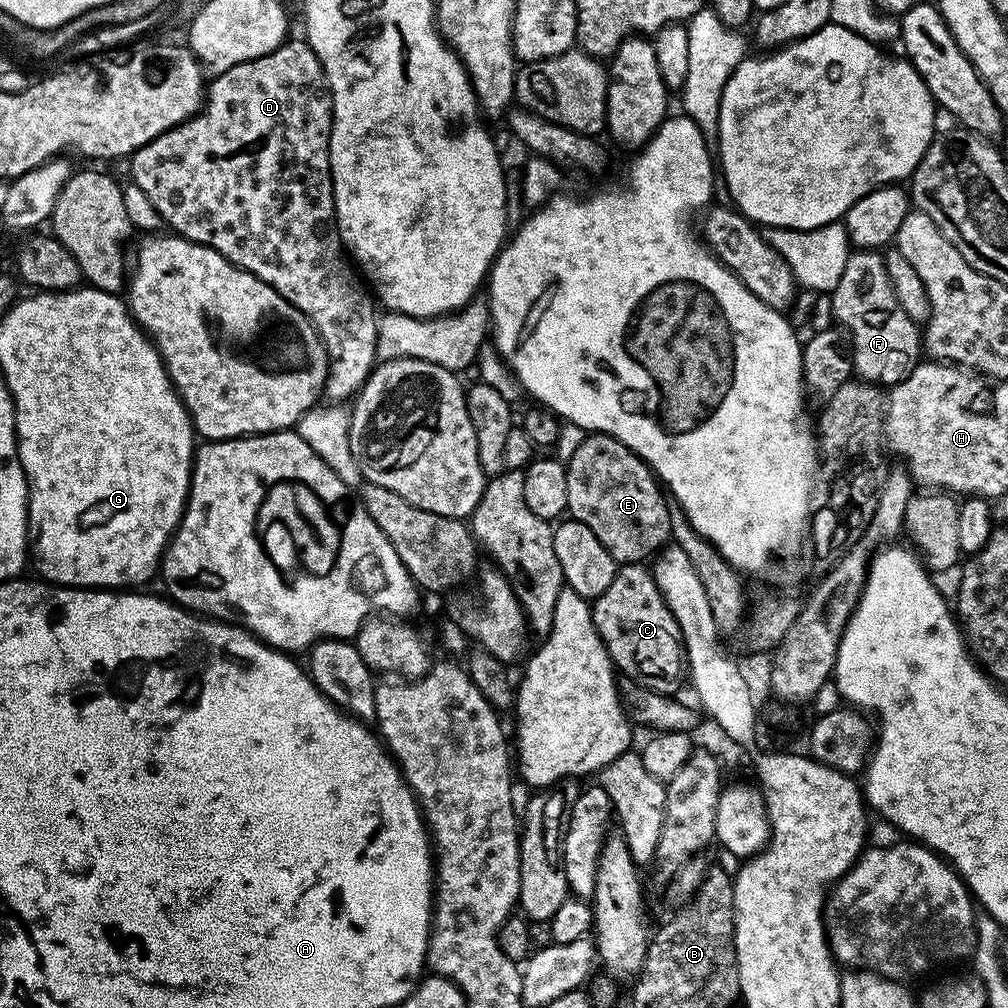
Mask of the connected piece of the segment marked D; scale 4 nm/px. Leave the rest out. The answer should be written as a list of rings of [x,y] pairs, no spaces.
[[[292,38],[281,44],[278,50],[274,50],[262,58],[242,62],[230,70],[219,73],[213,80],[216,81],[213,84],[211,81],[207,85],[206,99],[195,116],[183,120],[178,126],[166,130],[161,136],[146,142],[146,146],[142,146],[132,153],[130,157],[132,180],[144,191],[145,198],[156,207],[157,214],[172,227],[169,229],[175,235],[182,236],[185,240],[193,240],[196,244],[205,244],[207,248],[213,248],[215,252],[225,256],[230,263],[254,274],[262,282],[269,284],[275,292],[282,294],[282,298],[286,298],[286,302],[290,302],[298,310],[302,310],[305,318],[316,327],[316,333],[320,335],[320,341],[328,351],[328,380],[324,384],[323,395],[329,396],[327,399],[332,402],[343,401],[345,399],[343,396],[350,395],[349,397],[351,397],[353,393],[364,387],[377,363],[376,325],[378,311],[376,312],[377,305],[374,303],[365,281],[358,275],[353,261],[340,240],[340,231],[336,225],[336,207],[332,193],[333,175],[330,170],[332,156],[328,153],[330,134],[332,133],[332,97],[328,90],[328,84],[324,81],[324,68],[320,65],[320,60],[313,48],[308,47],[303,39]]]

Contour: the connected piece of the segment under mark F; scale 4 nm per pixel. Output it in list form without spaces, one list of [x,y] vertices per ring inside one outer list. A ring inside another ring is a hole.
[[[852,250],[848,253],[846,270],[842,270],[842,278],[838,278],[838,286],[830,293],[832,299],[832,316],[837,325],[850,337],[852,354],[852,371],[859,379],[869,382],[895,382],[905,380],[909,371],[916,367],[918,357],[922,352],[921,329],[898,306],[898,298],[894,298],[892,283],[888,281],[883,255],[876,250]]]

